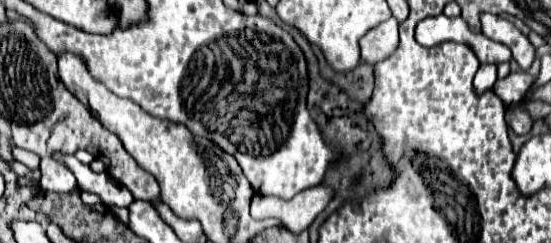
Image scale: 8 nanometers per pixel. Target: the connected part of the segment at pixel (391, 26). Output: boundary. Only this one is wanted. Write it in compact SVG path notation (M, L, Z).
M391 17L361 37L361 41L359 41L361 57L365 61L383 61L385 57L389 57L393 53L393 49L395 49L393 43L397 43L397 41L399 41L397 21Z

